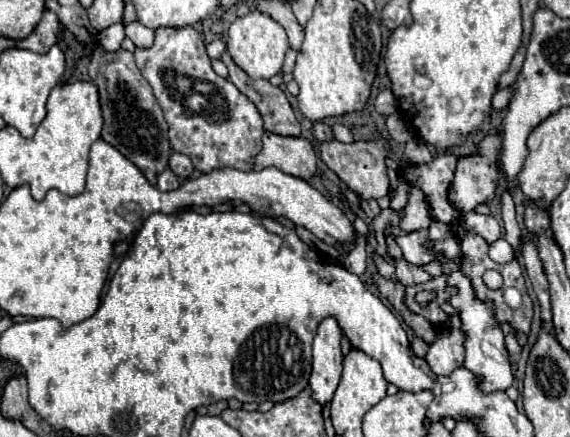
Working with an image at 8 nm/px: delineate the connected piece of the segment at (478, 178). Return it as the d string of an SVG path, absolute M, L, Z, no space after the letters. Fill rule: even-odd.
M485 137L479 143L479 155L459 159L455 179L449 189L449 201L461 213L469 213L479 203L487 203L493 199L497 187L495 159L499 151L501 137Z

